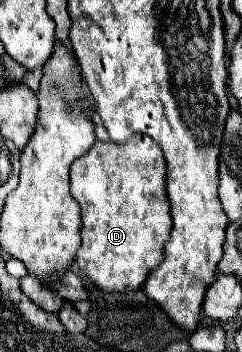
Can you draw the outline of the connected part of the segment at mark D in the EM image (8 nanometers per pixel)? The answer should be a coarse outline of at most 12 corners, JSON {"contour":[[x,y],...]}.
{"contour":[[146,135],[70,169],[80,271],[130,293],[170,239],[166,163]]}

